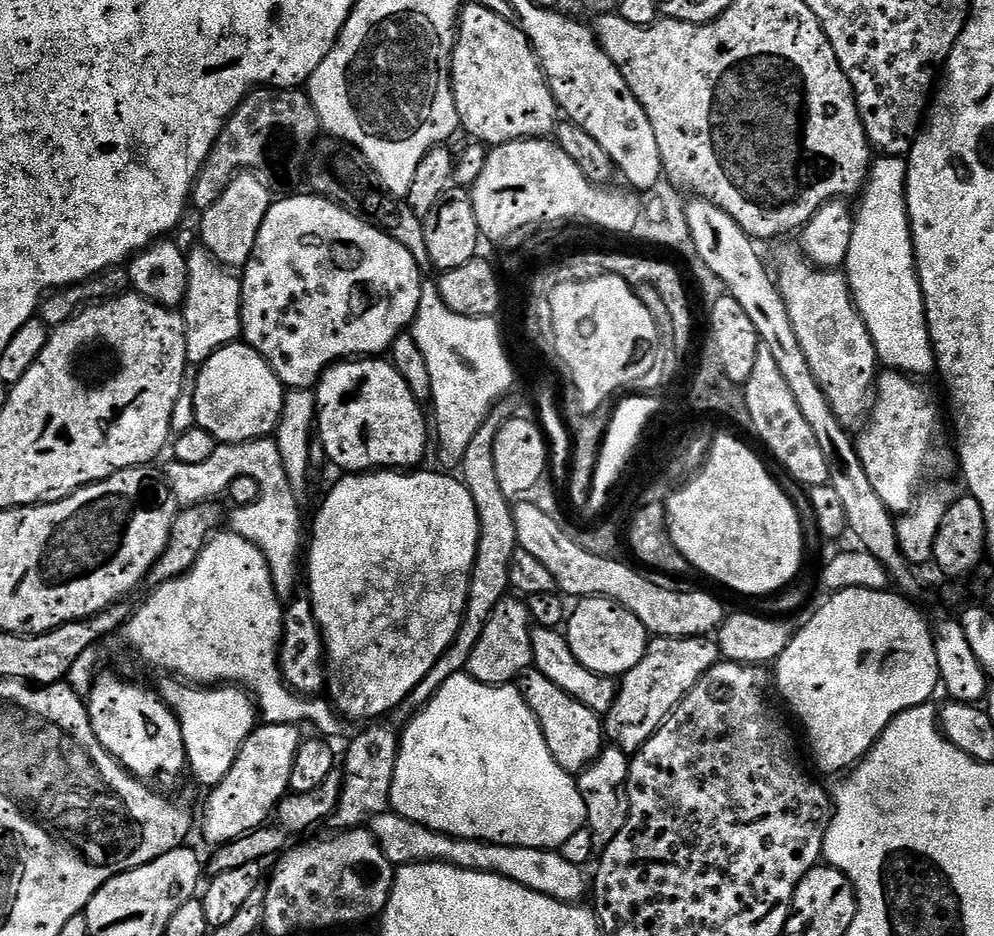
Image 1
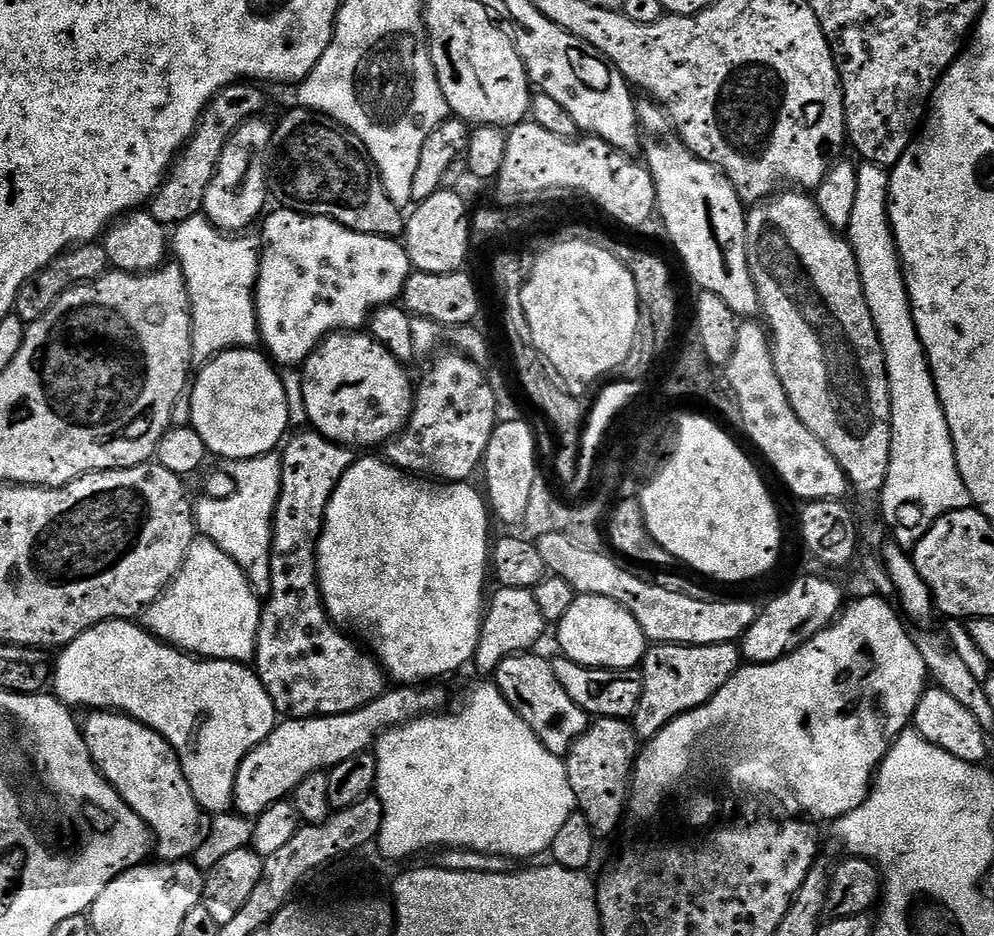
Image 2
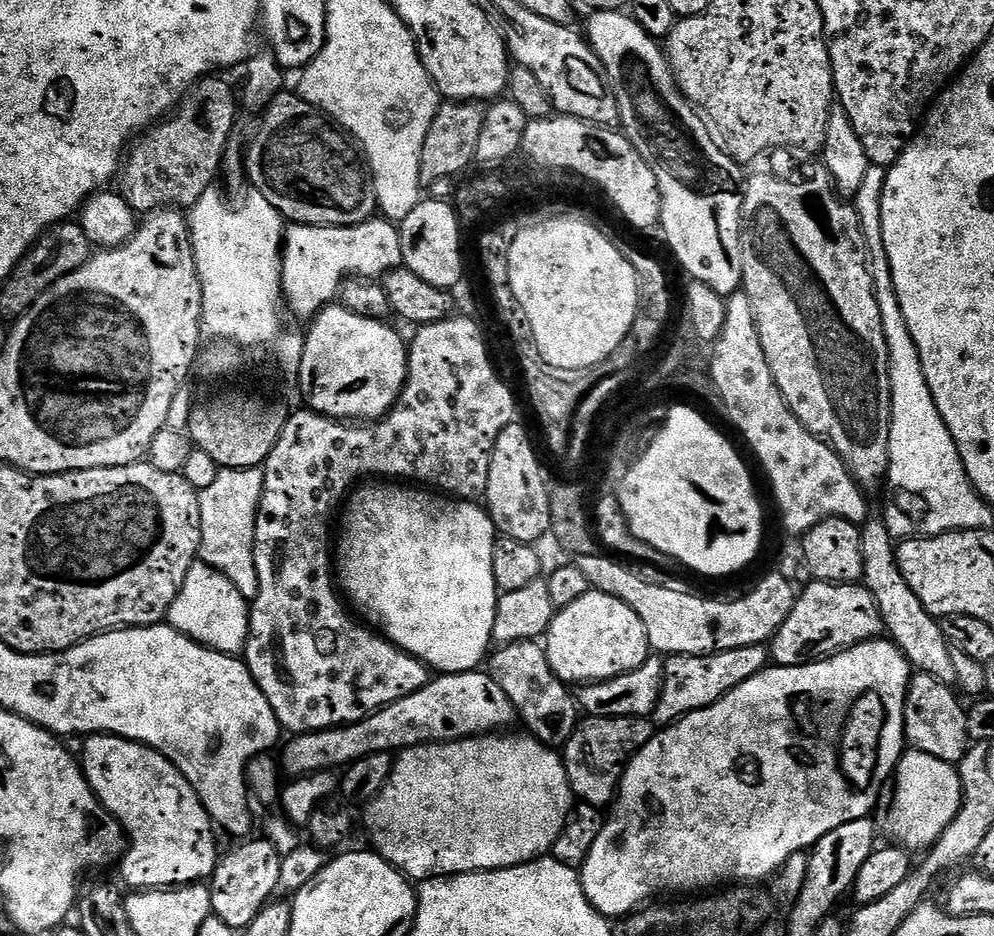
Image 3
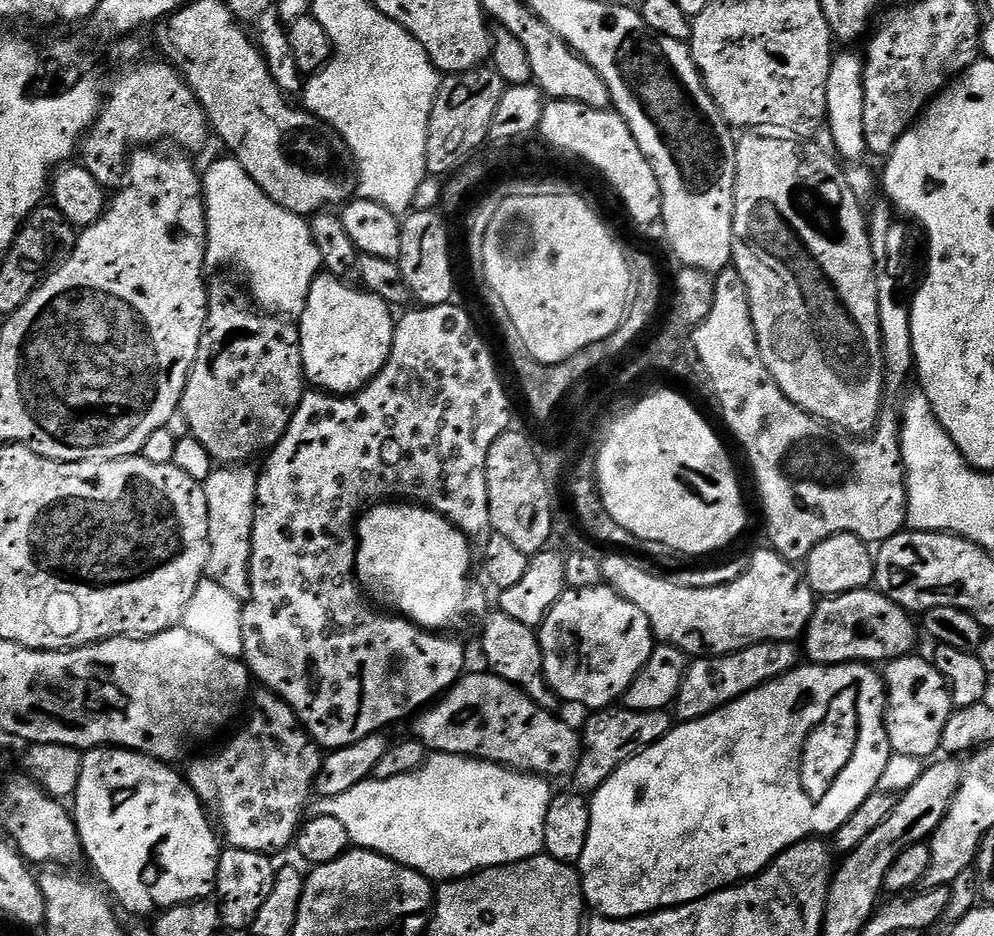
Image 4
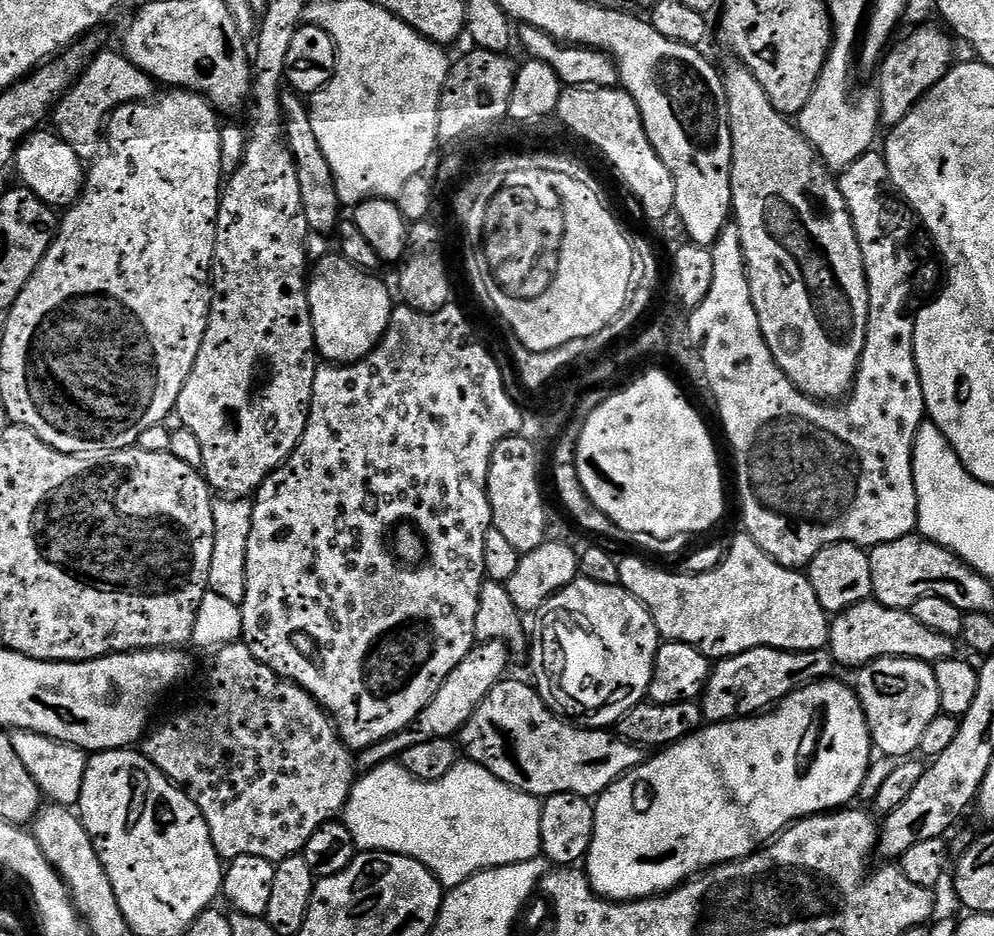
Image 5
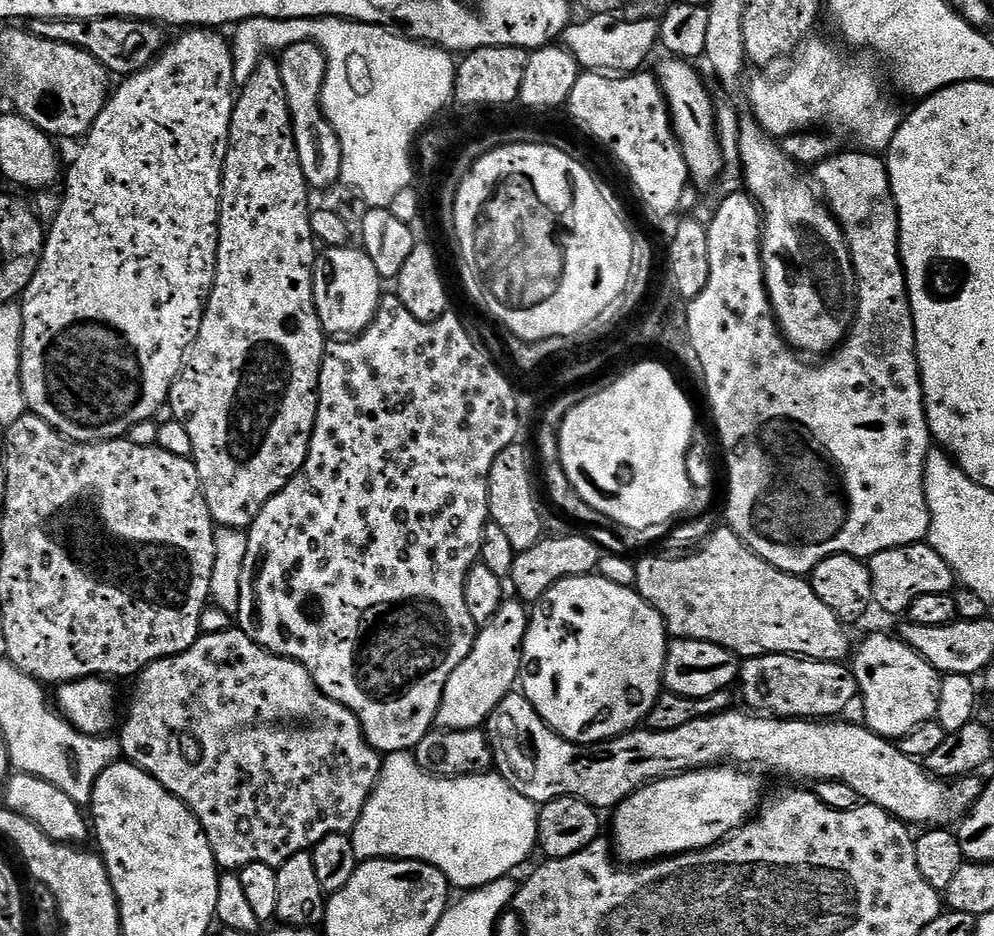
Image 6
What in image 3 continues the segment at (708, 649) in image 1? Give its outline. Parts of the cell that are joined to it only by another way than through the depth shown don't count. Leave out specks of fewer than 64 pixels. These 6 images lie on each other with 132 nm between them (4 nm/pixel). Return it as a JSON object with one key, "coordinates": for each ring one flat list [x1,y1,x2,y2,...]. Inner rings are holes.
{"coordinates":[[763,644,742,646,709,656,668,656,664,660,662,690,651,719,660,726,674,724,691,712,718,702,727,692,742,686,742,682,754,678,754,674,764,671,769,664,770,652]]}

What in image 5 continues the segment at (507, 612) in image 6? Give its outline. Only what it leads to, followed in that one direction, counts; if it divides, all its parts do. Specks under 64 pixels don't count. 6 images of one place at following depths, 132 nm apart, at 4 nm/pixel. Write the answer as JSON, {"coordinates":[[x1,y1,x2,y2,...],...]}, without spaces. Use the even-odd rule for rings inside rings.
{"coordinates":[[486,640,477,643,476,647,470,650,470,654,466,654,466,658,458,662,456,669,446,678,446,682,438,686,438,694,434,694,432,701,420,711,418,718,414,718,410,727,403,728,398,734,359,753,359,767,364,770,377,768,380,764,395,761,402,754,402,750,410,750,410,746,419,746,422,742,430,742,434,738,455,737,466,726,466,722,470,722,482,698,486,698,486,694,494,690,497,682,505,679,507,672,504,671,508,668,508,660,510,661,510,653,502,642]]}

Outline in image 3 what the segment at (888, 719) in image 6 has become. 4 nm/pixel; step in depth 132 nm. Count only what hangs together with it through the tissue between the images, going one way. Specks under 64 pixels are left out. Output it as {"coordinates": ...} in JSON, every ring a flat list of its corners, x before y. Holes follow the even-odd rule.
{"coordinates":[[923,674,913,675,908,682,904,703,904,734,907,743,915,751,925,752,956,766,968,753,970,737,965,705,960,705,961,697,952,691,949,685,938,682,938,678]]}

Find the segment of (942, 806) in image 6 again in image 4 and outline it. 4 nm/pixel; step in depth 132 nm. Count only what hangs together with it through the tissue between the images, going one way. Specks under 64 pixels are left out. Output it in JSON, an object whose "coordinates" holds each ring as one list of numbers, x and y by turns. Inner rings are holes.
{"coordinates":[[487,670,476,672,473,676,468,675,461,675,443,696,427,705,415,717,417,720,414,736,425,748,446,756,479,758,489,764,510,768,513,772,526,772,545,778,564,776,567,772,569,775,575,769,582,747,582,736,577,729,575,732,566,721,559,720,556,712,547,712,545,708,533,702,522,689]]}

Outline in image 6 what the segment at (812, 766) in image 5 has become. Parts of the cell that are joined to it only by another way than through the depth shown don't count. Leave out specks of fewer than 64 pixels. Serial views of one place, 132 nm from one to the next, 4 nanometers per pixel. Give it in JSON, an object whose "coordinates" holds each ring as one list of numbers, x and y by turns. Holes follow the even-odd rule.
{"coordinates":[[730,766,696,769,653,780,630,794,611,813,610,840,615,855,625,865,639,866,666,856,679,856,682,852,699,852,727,839,749,821,760,804,759,780,735,772]]}

